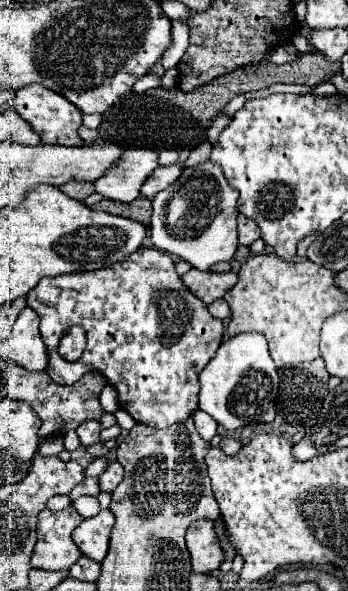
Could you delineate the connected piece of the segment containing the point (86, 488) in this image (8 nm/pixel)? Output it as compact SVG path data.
M85 477L79 485L73 487L73 491L69 493L69 497L71 497L71 501L75 501L75 499L81 497L81 495L97 495L97 493L99 493L99 483L97 483L97 479L95 479L95 477Z

